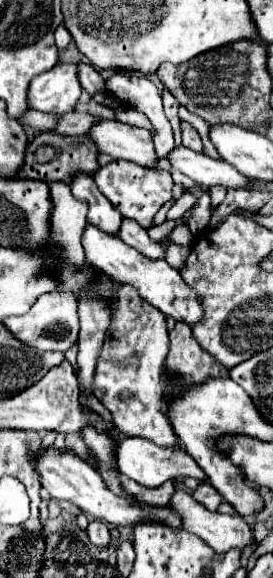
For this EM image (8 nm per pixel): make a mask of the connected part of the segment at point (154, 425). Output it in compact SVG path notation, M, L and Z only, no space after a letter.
M131 284L119 288L115 296L115 308L111 312L111 326L103 344L103 352L97 362L93 394L113 414L113 424L125 436L143 436L157 446L175 448L181 446L179 436L163 414L163 364L169 352L167 318L143 302Z

